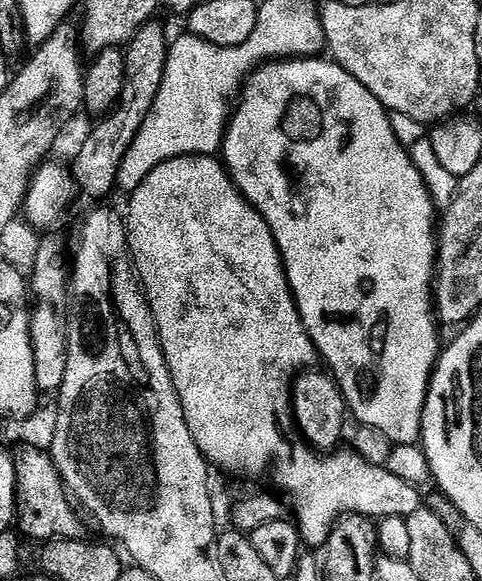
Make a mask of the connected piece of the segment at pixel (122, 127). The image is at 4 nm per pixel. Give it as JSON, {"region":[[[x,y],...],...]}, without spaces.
{"region":[[[158,22],[145,24],[125,45],[126,65],[124,66],[124,90],[118,103],[109,114],[93,125],[78,157],[72,161],[74,180],[79,189],[82,188],[90,196],[106,196],[115,191],[118,182],[118,170],[124,160],[124,154],[132,146],[140,126],[144,126],[144,118],[152,110],[156,102],[156,94],[160,94],[160,82],[164,82],[164,66],[170,53],[168,35]]]}

